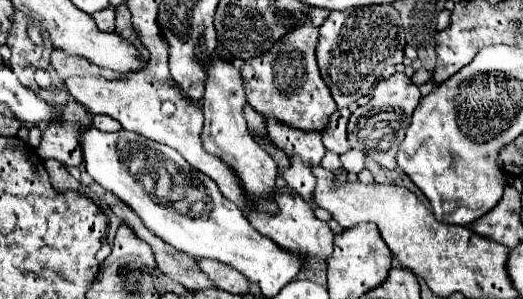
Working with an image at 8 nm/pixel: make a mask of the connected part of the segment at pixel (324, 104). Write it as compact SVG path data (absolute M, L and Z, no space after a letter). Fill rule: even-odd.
M303 21L293 31L283 35L275 47L265 55L247 59L241 67L241 77L247 85L247 101L261 115L275 115L279 121L301 127L303 131L323 131L329 115L337 109L329 87L321 79L315 59L315 47L319 41L319 29Z

